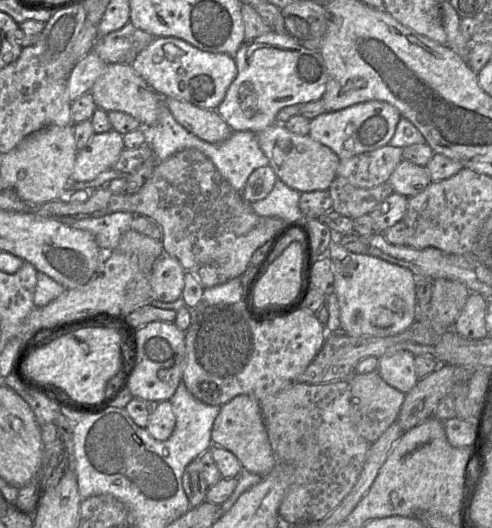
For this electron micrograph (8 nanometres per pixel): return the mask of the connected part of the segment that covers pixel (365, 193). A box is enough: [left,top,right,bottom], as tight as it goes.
[327,176,393,219]

